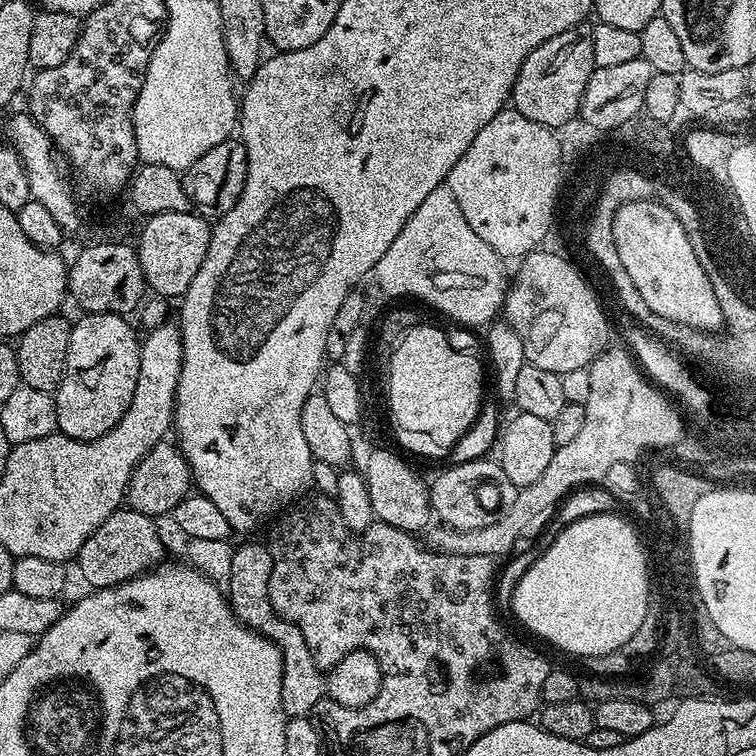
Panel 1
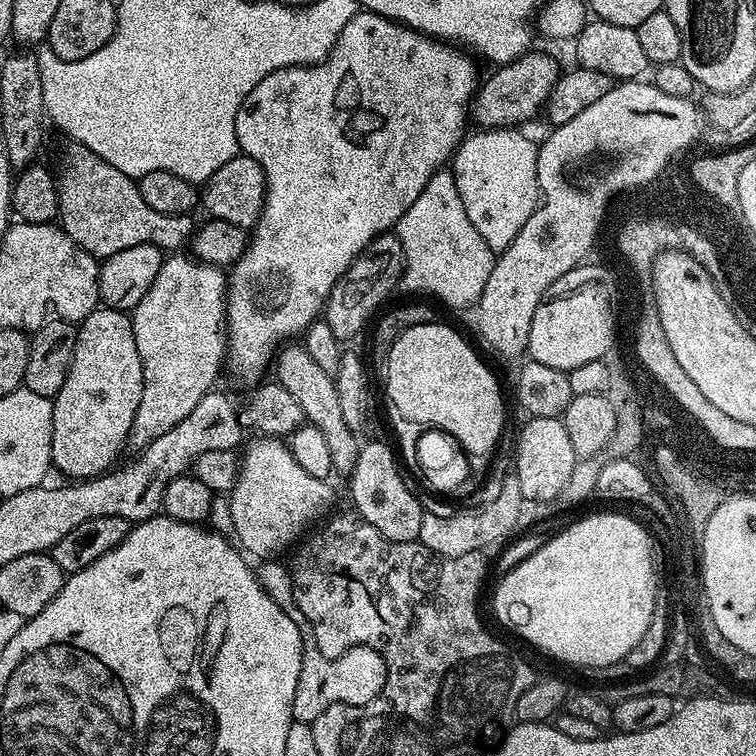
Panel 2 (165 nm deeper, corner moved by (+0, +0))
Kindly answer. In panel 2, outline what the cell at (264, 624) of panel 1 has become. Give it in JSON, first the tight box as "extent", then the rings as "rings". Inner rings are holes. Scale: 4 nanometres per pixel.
{"extent":[255,558,388,724],"rings":[[[268,558],[263,561],[261,568],[255,569],[258,582],[290,618],[294,618],[298,626],[298,634],[302,634],[302,646],[304,647],[304,661],[302,662],[302,674],[298,674],[298,686],[294,690],[294,702],[292,703],[292,718],[298,724],[313,724],[322,714],[322,710],[330,710],[335,704],[349,704],[350,706],[362,706],[366,702],[376,700],[378,694],[386,686],[388,667],[378,654],[370,646],[358,646],[352,648],[346,654],[326,658],[322,650],[314,642],[314,630],[310,622],[301,618],[298,610],[298,602],[294,598],[294,586],[292,574],[287,563],[279,564],[276,558]]]}

